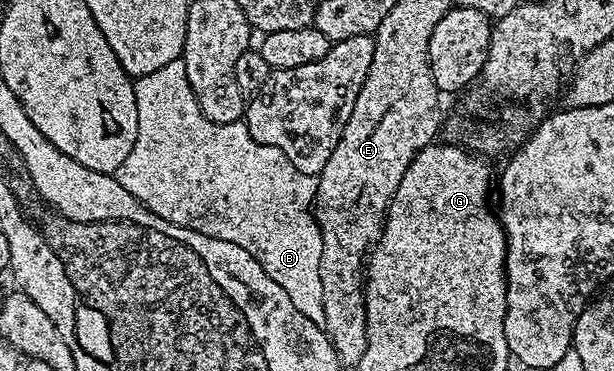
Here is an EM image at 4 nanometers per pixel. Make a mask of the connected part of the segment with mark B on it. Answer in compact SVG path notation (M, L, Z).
M176 59L163 65L163 69L155 69L155 73L136 76L133 88L135 89L135 105L139 109L139 133L135 137L135 145L131 149L131 153L127 153L127 161L123 161L123 165L115 173L115 178L119 181L119 185L123 185L123 189L127 189L127 193L131 197L135 197L141 206L151 213L163 217L163 221L171 221L171 225L186 227L192 231L203 233L207 237L231 241L231 245L239 245L239 249L247 249L247 253L251 253L251 257L255 261L259 261L259 265L265 270L267 277L271 277L271 281L275 281L275 285L279 285L283 289L283 293L287 293L287 297L291 297L291 305L295 305L295 309L299 309L299 313L303 313L303 317L307 317L315 324L320 324L323 320L321 278L319 277L321 238L311 210L311 196L315 191L314 180L310 176L304 175L299 169L295 169L295 165L291 165L291 161L287 161L287 157L283 157L283 153L279 153L279 149L255 141L244 121L239 123L207 121L207 117L203 115L195 101L195 93L191 89L191 85L185 80L186 75L185 63L182 59Z

